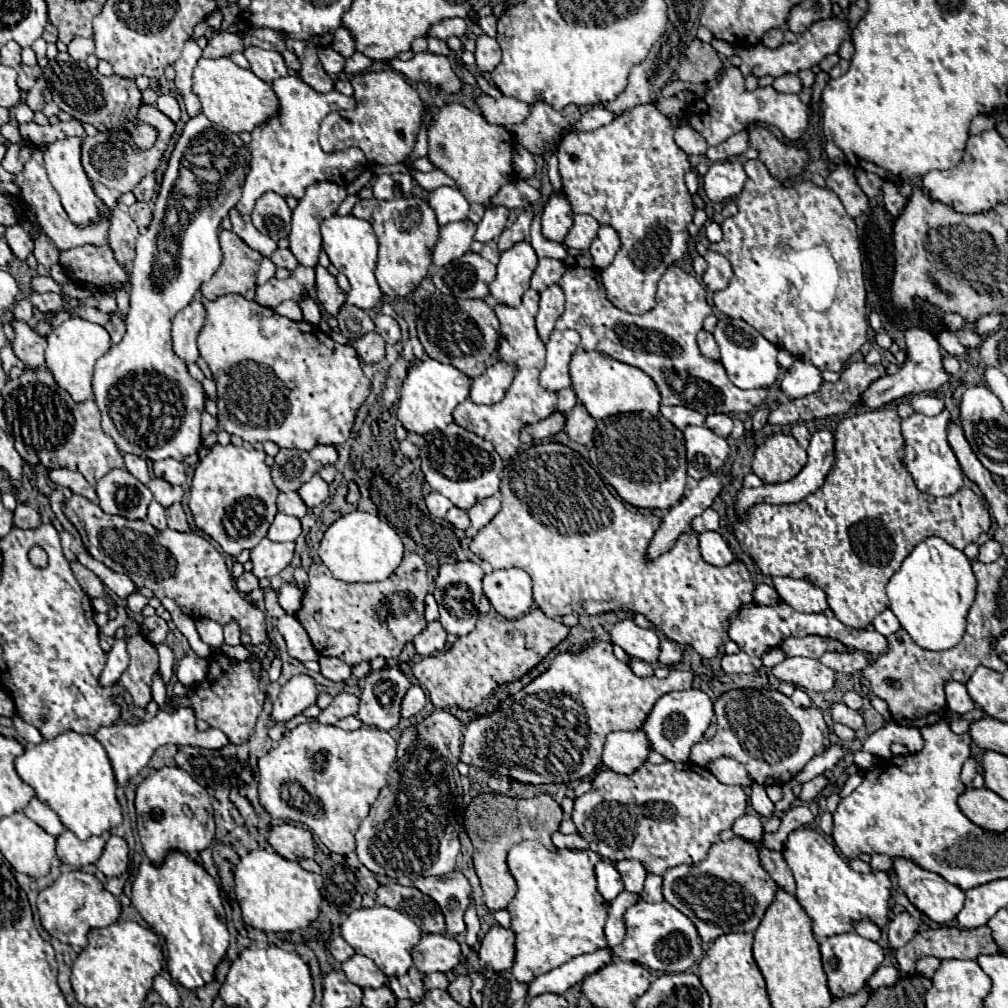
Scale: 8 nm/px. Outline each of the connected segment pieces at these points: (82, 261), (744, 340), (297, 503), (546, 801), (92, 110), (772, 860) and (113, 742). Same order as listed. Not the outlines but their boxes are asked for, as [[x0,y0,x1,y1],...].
[[60,246,128,288],[714,318,778,390],[278,492,308,518],[464,794,562,912],[44,52,158,150],[756,844,796,894],[94,706,230,786]]

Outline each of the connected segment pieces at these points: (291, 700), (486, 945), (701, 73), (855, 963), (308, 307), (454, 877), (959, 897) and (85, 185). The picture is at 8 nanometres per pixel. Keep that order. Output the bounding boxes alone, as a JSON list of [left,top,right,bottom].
[[272,674,318,724],[480,926,516,972],[676,38,724,82],[820,932,884,998],[256,266,320,324],[412,870,474,934],[894,858,966,924],[44,138,102,226]]

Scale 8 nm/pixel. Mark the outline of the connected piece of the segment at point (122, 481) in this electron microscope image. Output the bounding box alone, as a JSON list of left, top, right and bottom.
[98,468,152,520]

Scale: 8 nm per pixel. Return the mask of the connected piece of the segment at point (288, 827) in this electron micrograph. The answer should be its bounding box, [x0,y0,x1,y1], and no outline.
[268,824,316,860]

